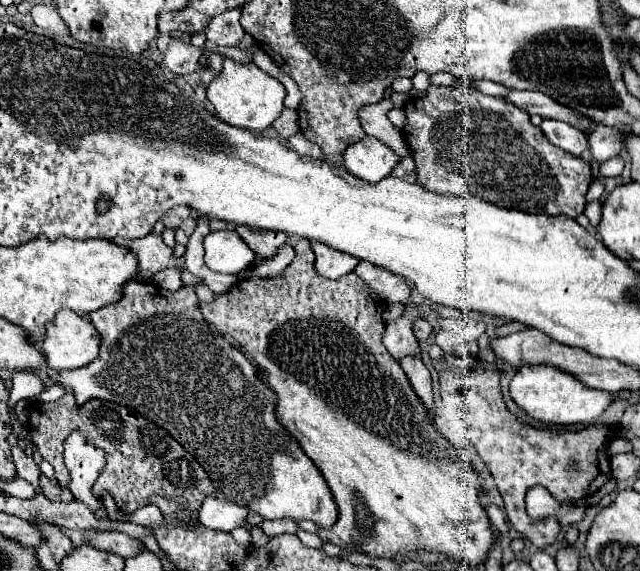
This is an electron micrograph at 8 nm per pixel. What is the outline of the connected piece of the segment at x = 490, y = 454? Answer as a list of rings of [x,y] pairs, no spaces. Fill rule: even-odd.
[[[447,362],[437,364],[439,382],[441,382],[441,398],[445,404],[455,404],[461,410],[461,416],[469,430],[469,440],[475,446],[477,454],[489,468],[495,478],[497,490],[503,496],[507,518],[513,528],[527,538],[535,548],[545,550],[551,546],[561,526],[556,518],[547,520],[531,520],[525,512],[525,492],[531,486],[547,488],[557,500],[569,502],[593,496],[609,478],[609,458],[605,452],[607,444],[607,424],[595,422],[593,426],[575,432],[575,434],[551,434],[543,430],[535,430],[531,426],[521,424],[503,404],[501,388],[499,388],[499,372],[491,366],[479,364],[473,370],[473,376],[467,378],[455,372],[449,372]],[[605,452],[605,456],[603,456]]]

